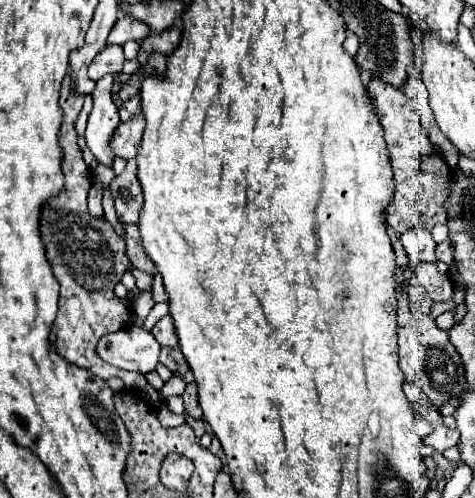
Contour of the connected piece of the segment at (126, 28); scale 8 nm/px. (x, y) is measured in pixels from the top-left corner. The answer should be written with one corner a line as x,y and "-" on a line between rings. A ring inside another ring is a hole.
123,16
121,20
117,20
117,24
113,26
107,44
125,44
129,40
137,40
141,42
143,38
147,38
151,34
151,28
145,26
145,22
135,20
133,16

